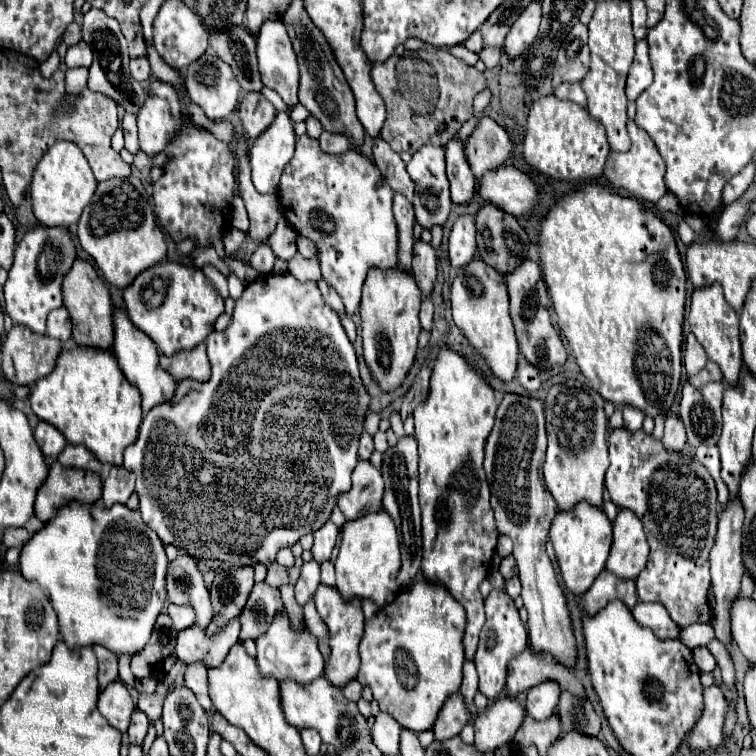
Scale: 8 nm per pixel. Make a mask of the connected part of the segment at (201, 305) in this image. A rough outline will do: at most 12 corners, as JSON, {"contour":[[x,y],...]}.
{"contour":[[164,260],[124,290],[162,354],[194,348],[224,312],[202,270]]}

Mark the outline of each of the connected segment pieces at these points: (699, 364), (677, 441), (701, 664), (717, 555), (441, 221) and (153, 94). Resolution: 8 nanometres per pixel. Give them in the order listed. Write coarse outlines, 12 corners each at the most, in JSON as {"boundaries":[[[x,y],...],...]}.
{"boundaries":[[[690,332],[684,348],[684,368],[696,374],[706,364],[702,344]],[[668,414],[664,426],[664,446],[680,452],[686,432],[680,416]],[[706,648],[694,650],[700,672],[712,672],[716,660]],[[740,500],[720,512],[710,552],[712,626],[732,656],[730,606],[740,592]],[[442,146],[406,164],[422,230],[444,226],[452,208]],[[150,84],[138,112],[140,150],[160,154],[182,126],[176,90]]]}

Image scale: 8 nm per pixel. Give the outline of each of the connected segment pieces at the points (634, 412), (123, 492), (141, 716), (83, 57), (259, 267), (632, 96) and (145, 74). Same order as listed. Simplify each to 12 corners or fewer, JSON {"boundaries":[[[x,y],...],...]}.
{"boundaries":[[[622,408],[624,428],[636,432],[642,428],[644,414],[638,408]],[[112,466],[104,480],[106,508],[126,504],[134,494],[134,476],[124,466]],[[136,710],[128,728],[130,742],[142,744],[148,718]],[[80,42],[68,48],[66,66],[90,68],[92,50]],[[258,246],[250,266],[260,272],[272,272],[276,256],[268,246]],[[636,42],[636,56],[626,82],[628,100],[652,82],[648,42]],[[148,58],[130,60],[130,70],[136,80],[150,78]]]}

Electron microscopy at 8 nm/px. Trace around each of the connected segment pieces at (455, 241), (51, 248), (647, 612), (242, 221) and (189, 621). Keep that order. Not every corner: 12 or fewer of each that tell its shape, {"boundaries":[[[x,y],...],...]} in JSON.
{"boundaries":[[[460,216],[448,238],[450,262],[462,268],[476,256],[472,216]],[[30,228],[4,284],[14,324],[46,332],[78,258],[66,228]],[[638,602],[632,616],[656,638],[676,638],[680,628],[660,602]],[[240,196],[230,204],[230,224],[248,232],[248,214]],[[168,604],[168,614],[176,630],[196,622],[194,608]]]}

